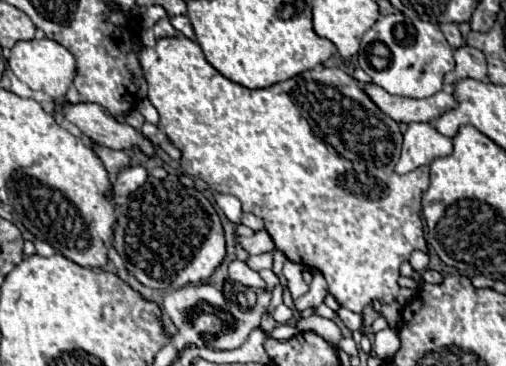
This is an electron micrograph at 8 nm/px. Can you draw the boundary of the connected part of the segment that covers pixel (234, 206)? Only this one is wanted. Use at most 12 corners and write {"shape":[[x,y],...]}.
{"shape":[[213,190],[217,206],[231,222],[239,224],[241,202]]}

